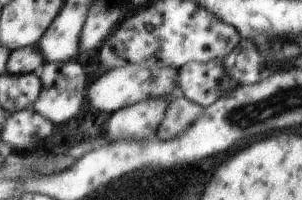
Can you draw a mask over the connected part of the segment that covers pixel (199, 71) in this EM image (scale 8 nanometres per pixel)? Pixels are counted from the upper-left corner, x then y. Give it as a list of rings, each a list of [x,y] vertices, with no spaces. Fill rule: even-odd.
[[[221,59],[197,63],[190,61],[177,68],[179,77],[179,91],[191,99],[193,103],[199,103],[203,107],[211,105],[217,97],[225,97],[231,93],[235,83],[229,79],[229,75],[221,67]]]

